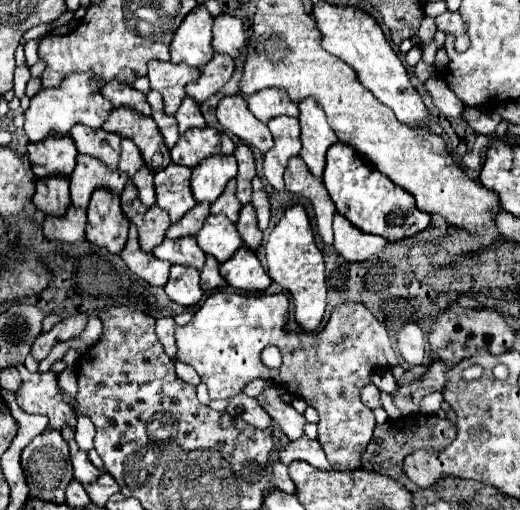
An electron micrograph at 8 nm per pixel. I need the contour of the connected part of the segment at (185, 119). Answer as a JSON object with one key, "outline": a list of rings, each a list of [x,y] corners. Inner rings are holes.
{"outline":[[[186,96],[176,112],[176,120],[178,120],[178,128],[180,128],[180,134],[184,134],[186,130],[190,128],[204,128],[206,122],[204,122],[204,116],[200,112],[200,106],[190,98]]]}

